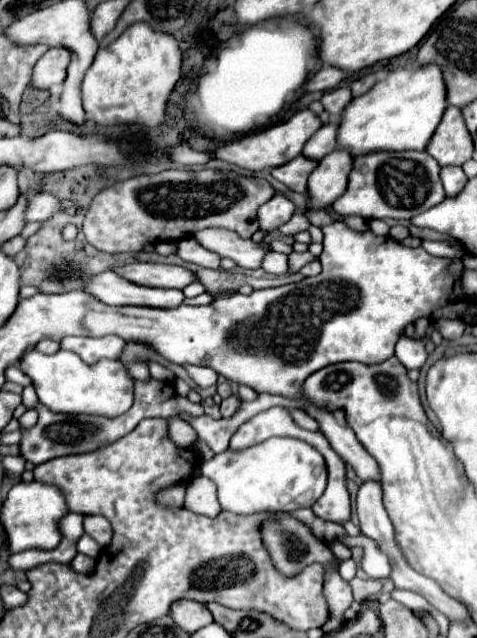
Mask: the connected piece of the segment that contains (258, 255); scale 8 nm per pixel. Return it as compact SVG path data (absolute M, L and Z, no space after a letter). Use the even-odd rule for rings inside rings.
M205 228L191 234L203 248L231 258L241 268L259 268L261 260L267 252L267 244L255 244L253 240L241 238L237 232L225 228Z

